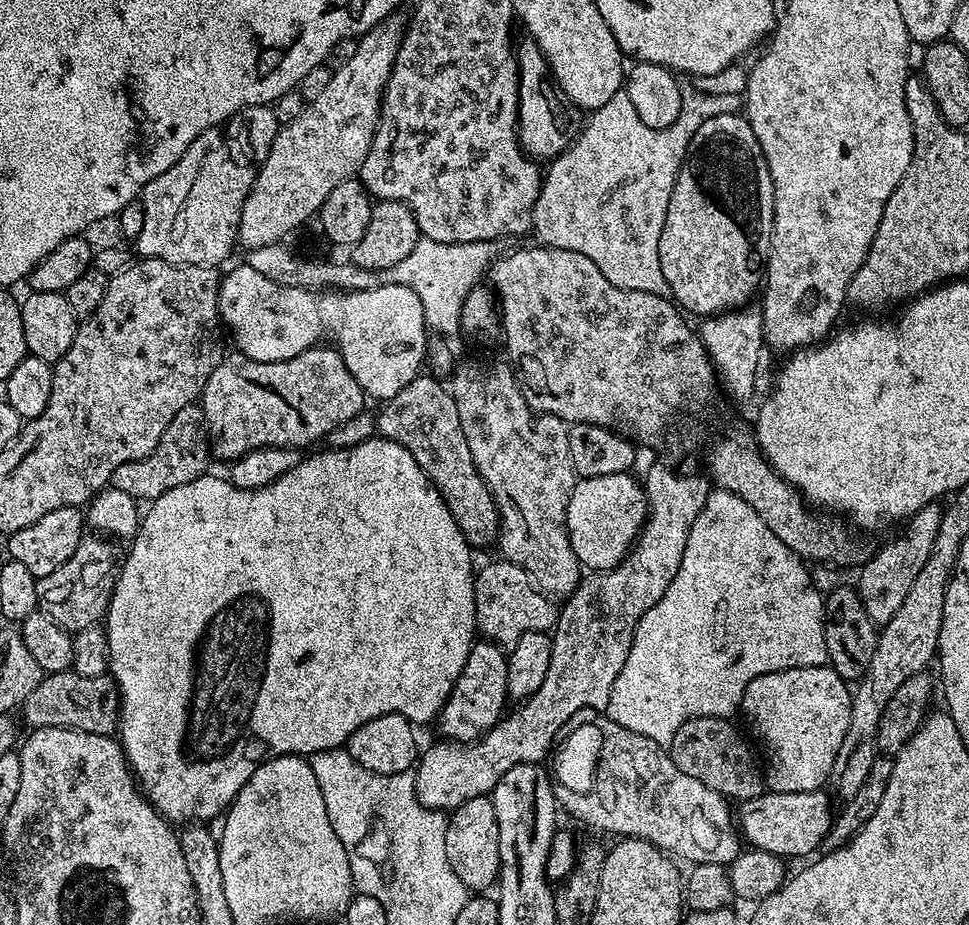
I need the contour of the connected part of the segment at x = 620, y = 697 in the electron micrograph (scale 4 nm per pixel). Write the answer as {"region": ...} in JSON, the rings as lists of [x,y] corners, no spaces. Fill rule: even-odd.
{"region":[[[725,488],[709,491],[706,506],[690,526],[686,554],[682,554],[682,566],[678,566],[674,582],[642,614],[634,630],[630,654],[626,654],[626,663],[614,678],[614,690],[610,690],[607,719],[668,746],[678,734],[678,726],[690,718],[731,717],[754,678],[778,670],[827,665],[824,596],[816,589],[807,567],[802,557],[762,522],[750,502]]]}

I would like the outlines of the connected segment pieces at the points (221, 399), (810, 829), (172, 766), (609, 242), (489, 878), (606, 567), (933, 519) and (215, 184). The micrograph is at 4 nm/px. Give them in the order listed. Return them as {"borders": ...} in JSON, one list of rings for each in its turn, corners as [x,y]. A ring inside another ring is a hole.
{"borders":[[[[324,347],[308,348],[302,354],[282,362],[254,362],[254,358],[246,358],[241,352],[229,351],[214,370],[214,374],[210,374],[202,397],[211,455],[215,459],[217,456],[220,460],[235,462],[259,448],[304,450],[307,444],[312,444],[315,440],[323,441],[336,427],[365,411],[366,397],[354,374],[350,374],[346,362],[335,347]]],[[[766,790],[758,798],[743,801],[738,808],[738,830],[749,845],[758,850],[766,850],[781,858],[788,856],[811,857],[815,848],[824,843],[828,828],[832,824],[833,809],[828,809],[827,791],[819,792],[774,792]]],[[[377,434],[377,435],[374,435],[374,436],[372,436],[372,437],[370,437],[370,439],[369,439],[369,440],[368,440],[368,441],[364,441],[364,442],[358,442],[358,444],[357,444],[357,445],[355,445],[355,446],[354,446],[354,447],[352,447],[352,448],[331,448],[331,447],[329,447],[329,448],[328,448],[328,449],[327,449],[327,450],[325,450],[325,451],[326,451],[326,452],[316,452],[316,453],[314,453],[314,454],[313,454],[313,456],[307,456],[307,455],[305,455],[305,456],[304,456],[304,457],[303,457],[303,458],[302,458],[302,459],[301,459],[301,460],[300,460],[300,461],[299,461],[299,463],[298,463],[298,464],[297,464],[297,465],[296,465],[296,466],[294,466],[294,467],[293,467],[293,468],[292,468],[292,469],[291,469],[291,470],[289,470],[289,472],[288,472],[288,473],[284,473],[284,474],[282,474],[282,475],[281,475],[281,476],[280,476],[280,477],[279,477],[279,478],[278,478],[278,479],[276,479],[276,480],[274,480],[274,481],[270,481],[270,483],[269,483],[269,484],[268,484],[268,485],[264,485],[264,486],[262,486],[262,487],[261,487],[261,488],[258,488],[258,489],[240,489],[240,488],[239,488],[239,487],[238,487],[238,486],[237,486],[237,485],[236,485],[236,484],[234,484],[234,483],[232,483],[232,481],[231,481],[231,479],[228,479],[228,478],[225,478],[225,477],[224,477],[224,476],[223,476],[223,478],[224,478],[224,480],[223,480],[223,478],[222,478],[222,477],[220,477],[220,476],[212,476],[212,475],[213,475],[213,474],[205,474],[205,475],[202,475],[202,476],[199,476],[199,478],[198,478],[198,479],[196,479],[196,480],[191,480],[191,481],[190,481],[190,482],[186,482],[186,486],[174,486],[174,490],[166,490],[166,494],[162,494],[162,495],[161,495],[161,496],[160,496],[160,497],[158,497],[158,499],[157,499],[157,500],[153,500],[153,501],[151,501],[151,503],[149,503],[149,504],[148,504],[148,505],[147,505],[147,508],[148,508],[148,513],[146,513],[146,511],[145,511],[145,512],[144,512],[144,513],[143,513],[143,516],[142,516],[142,519],[141,519],[141,520],[140,520],[140,521],[139,521],[139,528],[138,528],[138,529],[137,529],[137,531],[136,531],[136,532],[135,532],[135,535],[134,535],[134,539],[133,539],[133,540],[132,540],[132,541],[131,541],[131,544],[132,544],[132,543],[133,543],[133,544],[132,544],[132,549],[130,549],[130,550],[129,550],[129,552],[128,552],[128,557],[126,557],[126,558],[125,558],[125,560],[124,560],[124,557],[123,557],[123,560],[122,560],[122,563],[121,563],[121,564],[120,564],[120,575],[119,575],[119,576],[117,576],[117,578],[116,578],[116,589],[115,589],[115,590],[114,590],[114,594],[113,594],[113,595],[112,595],[112,601],[111,601],[111,602],[110,602],[110,606],[109,606],[109,607],[108,607],[108,614],[107,614],[107,617],[106,617],[106,631],[107,631],[107,634],[108,634],[108,663],[107,663],[107,665],[106,665],[106,668],[107,668],[107,671],[108,671],[108,672],[109,672],[109,673],[110,673],[110,675],[111,675],[111,677],[112,677],[112,679],[113,679],[113,680],[115,680],[115,681],[116,681],[116,684],[117,684],[117,685],[118,685],[118,687],[120,687],[120,723],[119,723],[119,725],[118,725],[118,739],[119,739],[119,741],[120,741],[120,744],[121,744],[121,745],[122,745],[122,747],[123,747],[123,748],[124,748],[124,753],[125,753],[125,754],[126,754],[126,758],[127,758],[127,759],[128,759],[128,765],[130,765],[130,767],[131,767],[131,768],[132,768],[132,774],[133,774],[133,776],[135,776],[135,777],[136,777],[136,779],[137,779],[137,781],[138,781],[138,783],[139,783],[139,786],[140,786],[140,791],[141,791],[141,792],[143,792],[143,793],[144,793],[144,795],[145,795],[145,796],[147,796],[147,797],[148,797],[148,800],[149,800],[149,802],[150,802],[150,803],[151,803],[151,804],[152,804],[152,805],[154,805],[154,806],[155,806],[155,808],[156,808],[156,810],[157,810],[157,812],[159,812],[159,813],[160,813],[160,815],[161,815],[161,816],[163,816],[163,817],[164,817],[164,819],[165,819],[165,820],[167,820],[167,821],[169,821],[169,822],[177,822],[177,821],[176,821],[176,820],[184,820],[184,821],[183,821],[183,822],[209,822],[209,821],[208,821],[208,820],[212,820],[212,819],[214,819],[214,818],[215,818],[215,816],[216,816],[216,815],[217,815],[217,816],[216,816],[216,819],[217,819],[217,817],[219,817],[219,816],[220,816],[220,815],[221,815],[221,814],[223,814],[223,813],[225,813],[225,812],[227,812],[227,810],[228,810],[228,807],[229,807],[229,806],[230,806],[230,805],[232,805],[232,799],[234,799],[234,798],[235,798],[235,796],[236,796],[236,795],[237,795],[237,794],[238,794],[238,790],[242,790],[242,786],[246,786],[246,782],[247,782],[247,781],[248,781],[248,779],[249,779],[249,778],[250,778],[250,774],[254,774],[254,770],[255,770],[255,769],[256,769],[256,767],[258,767],[258,765],[260,765],[260,764],[265,764],[265,762],[267,762],[267,761],[268,761],[268,760],[272,760],[272,759],[274,759],[274,757],[275,757],[275,756],[303,756],[303,757],[305,757],[305,758],[308,758],[308,757],[311,757],[311,755],[312,755],[312,753],[314,753],[314,752],[321,752],[321,751],[322,751],[322,750],[330,750],[330,749],[331,749],[331,748],[342,748],[342,747],[345,747],[345,745],[347,745],[347,743],[348,743],[348,739],[349,739],[349,738],[350,738],[350,734],[354,734],[354,730],[358,730],[358,726],[366,726],[366,722],[370,722],[370,721],[371,721],[371,720],[373,720],[373,719],[374,719],[374,718],[378,718],[378,717],[379,717],[379,716],[385,716],[385,715],[386,715],[386,714],[394,714],[394,713],[395,713],[395,712],[397,712],[397,713],[398,713],[398,714],[402,714],[402,715],[403,715],[403,716],[404,716],[404,717],[406,717],[406,718],[407,718],[407,720],[411,720],[411,721],[412,721],[412,723],[413,723],[413,725],[416,725],[416,726],[421,726],[421,725],[420,725],[420,724],[428,724],[428,723],[430,723],[430,722],[431,722],[431,720],[432,720],[432,723],[433,723],[433,721],[435,721],[435,720],[436,720],[436,719],[437,719],[437,717],[439,717],[439,715],[440,715],[440,711],[441,711],[441,710],[442,710],[442,706],[443,706],[443,705],[444,705],[444,704],[445,704],[445,703],[446,703],[446,701],[448,701],[448,699],[449,699],[449,698],[450,698],[450,690],[454,690],[454,682],[458,682],[458,674],[462,674],[462,666],[466,666],[466,658],[470,658],[470,650],[471,650],[471,649],[472,649],[472,645],[473,645],[473,644],[475,644],[475,643],[477,643],[477,640],[478,640],[478,629],[477,629],[477,627],[476,627],[476,607],[475,607],[475,606],[474,606],[474,586],[475,586],[475,585],[476,585],[476,577],[475,577],[475,575],[474,575],[474,567],[473,567],[473,568],[472,568],[472,555],[474,555],[474,549],[473,549],[473,547],[472,547],[472,545],[471,545],[471,544],[469,544],[469,542],[468,542],[468,540],[467,540],[467,538],[465,538],[465,536],[464,536],[464,535],[463,535],[463,534],[462,534],[462,530],[461,530],[461,529],[460,529],[460,527],[459,527],[459,526],[458,526],[458,522],[457,522],[457,521],[456,521],[456,519],[455,519],[455,518],[454,518],[454,514],[450,514],[450,510],[449,510],[449,509],[448,509],[448,507],[447,507],[447,506],[446,506],[446,502],[445,502],[445,501],[444,501],[444,499],[443,499],[443,498],[442,498],[442,494],[441,494],[441,493],[440,493],[440,491],[439,491],[439,490],[437,490],[437,489],[436,489],[436,488],[435,488],[435,486],[434,486],[434,485],[432,485],[432,483],[431,483],[431,482],[430,482],[430,478],[429,478],[429,477],[428,477],[428,476],[427,476],[427,475],[426,475],[426,474],[425,474],[425,473],[424,473],[424,471],[423,471],[423,470],[422,470],[422,466],[418,466],[418,462],[414,462],[414,454],[410,454],[410,450],[406,450],[406,446],[402,446],[402,445],[401,445],[401,444],[399,444],[399,443],[398,443],[398,442],[394,442],[394,441],[393,441],[393,440],[387,440],[387,439],[386,439],[386,438],[385,438],[385,437],[384,437],[384,436],[382,436],[382,435],[379,435],[379,434]]],[[[682,87],[681,113],[670,126],[652,129],[642,122],[633,102],[624,90],[614,94],[606,106],[591,113],[583,121],[580,132],[564,152],[551,161],[543,173],[540,193],[534,202],[531,231],[545,248],[574,250],[574,254],[586,254],[606,279],[622,290],[638,290],[646,294],[668,296],[668,283],[662,274],[662,262],[658,262],[658,238],[662,238],[662,226],[666,222],[666,210],[670,206],[670,194],[674,194],[674,182],[678,170],[688,153],[694,134],[702,122],[718,118],[722,114],[739,113],[740,96],[724,93],[708,93],[703,87]]],[[[491,795],[470,798],[470,802],[451,809],[446,826],[446,859],[450,861],[450,870],[454,870],[473,893],[483,893],[497,883],[500,874],[498,817],[494,814]]],[[[623,472],[622,474],[602,474],[601,476],[585,476],[577,479],[574,490],[570,494],[570,506],[566,506],[566,526],[570,534],[570,546],[574,546],[574,554],[580,559],[581,565],[592,572],[608,572],[614,566],[618,566],[624,561],[624,556],[631,550],[636,543],[636,537],[640,535],[644,528],[644,519],[648,517],[648,499],[644,493],[644,485],[639,479],[636,480],[632,474]]],[[[933,502],[922,506],[914,515],[908,517],[906,527],[908,533],[897,540],[889,542],[885,548],[880,548],[876,553],[869,555],[864,563],[859,565],[860,584],[858,591],[862,606],[866,606],[866,614],[877,624],[883,626],[898,614],[898,606],[902,606],[910,585],[914,582],[918,570],[922,570],[926,558],[930,558],[930,549],[934,547],[934,538],[938,534],[938,526],[942,522],[944,508],[939,503]]],[[[219,127],[208,128],[158,178],[154,178],[142,193],[142,203],[146,222],[142,222],[142,234],[134,242],[134,248],[140,251],[141,257],[150,260],[165,260],[171,264],[189,264],[190,266],[220,266],[238,244],[240,234],[240,219],[242,218],[242,206],[252,189],[254,179],[253,169],[237,162],[230,155],[230,149],[226,143],[226,136]]]]}

